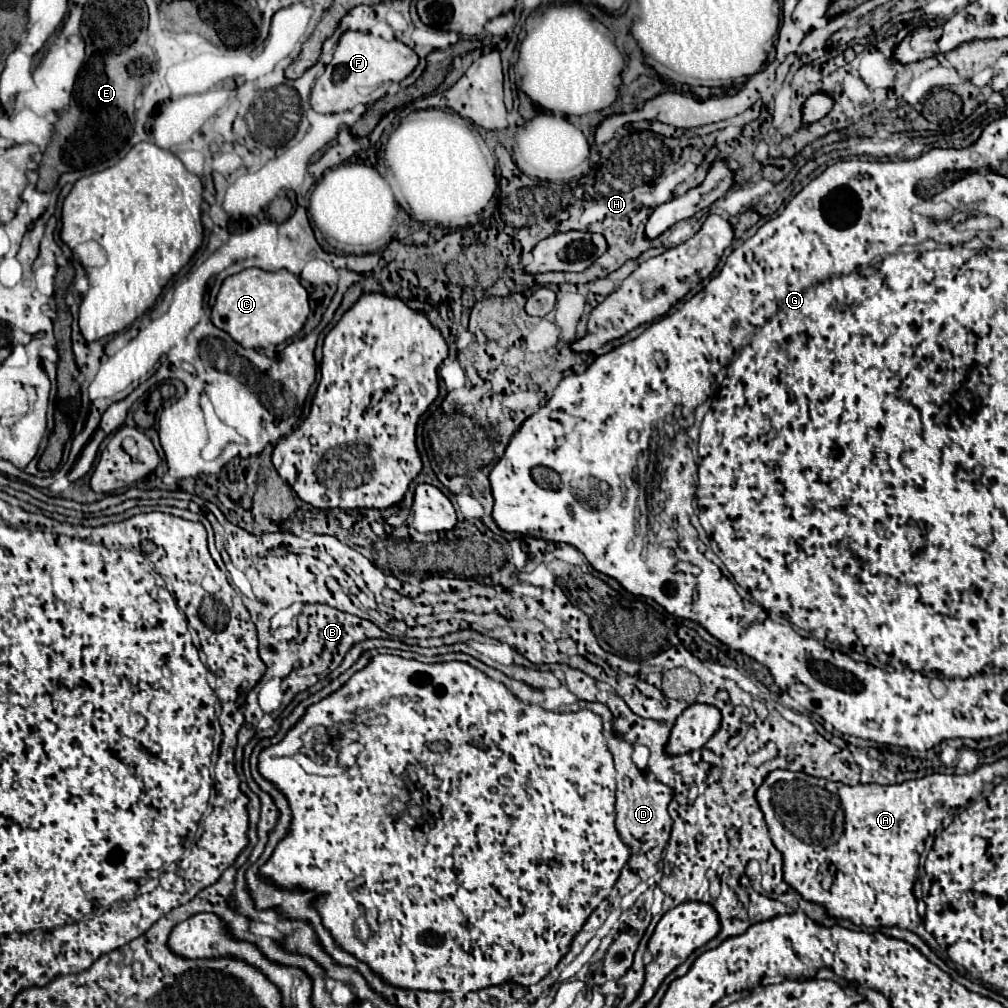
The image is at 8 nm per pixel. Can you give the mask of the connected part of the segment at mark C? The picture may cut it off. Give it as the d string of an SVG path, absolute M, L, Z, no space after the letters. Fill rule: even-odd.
M252 267L230 275L222 283L216 305L212 307L212 323L226 331L242 347L266 349L268 345L284 343L296 335L302 329L308 313L308 293L296 275L286 269L270 273Z

